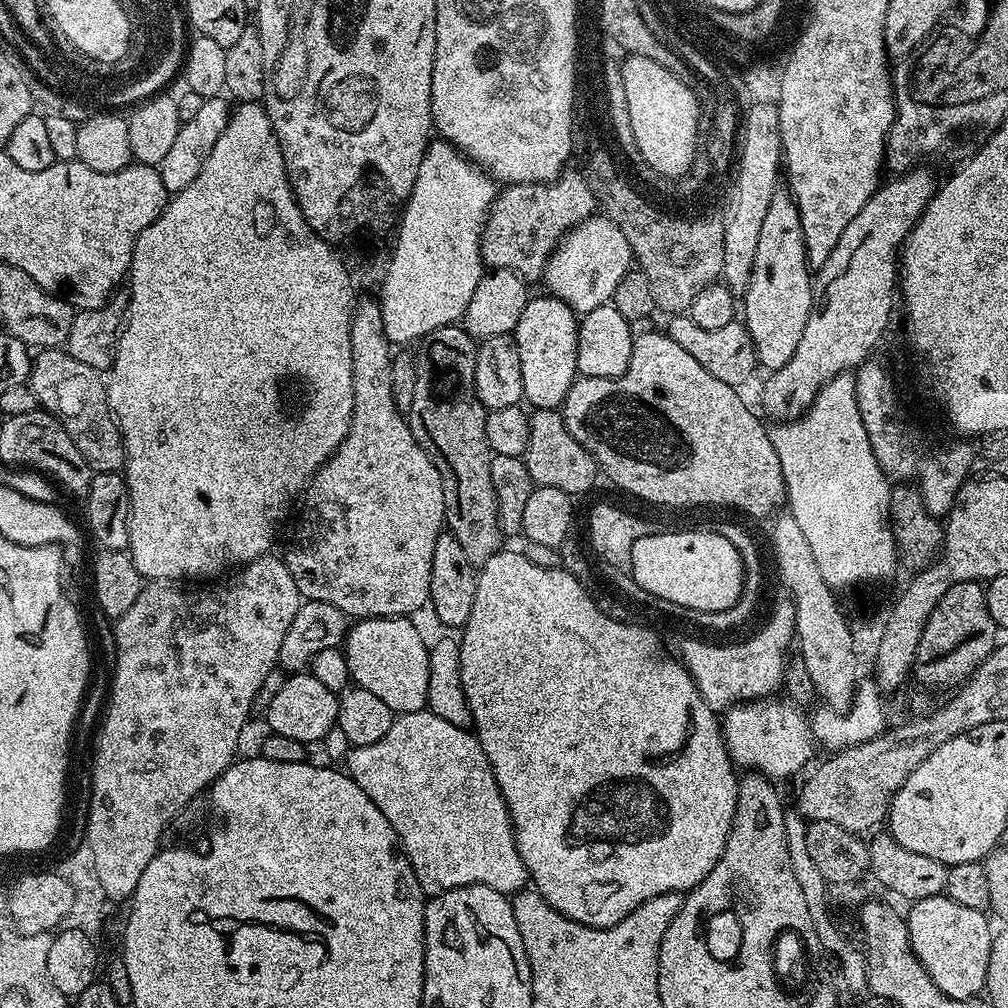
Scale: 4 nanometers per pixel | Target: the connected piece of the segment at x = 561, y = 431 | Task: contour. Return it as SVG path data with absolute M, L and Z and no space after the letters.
M555 408L535 409L528 417L530 438L522 457L526 470L530 470L530 478L536 486L554 486L554 490L562 490L573 498L579 498L596 484L598 469L596 460L578 442L574 442L574 434L566 430L563 415Z

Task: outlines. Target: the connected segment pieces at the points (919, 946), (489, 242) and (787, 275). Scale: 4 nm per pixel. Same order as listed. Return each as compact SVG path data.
M946 894L922 898L915 901L909 908L912 909L906 912L906 919L912 952L922 962L922 966L926 966L934 986L938 986L938 990L942 990L942 994L950 998L971 1000L979 997L988 983L990 950L994 935L994 928L988 925L987 915L978 910L970 910L970 906L961 906L959 902L954 902Z
M565 170L554 180L546 184L510 184L497 195L496 201L488 212L488 219L484 221L484 231L480 233L480 256L489 269L505 268L523 276L525 281L539 281L544 274L544 267L556 245L560 243L572 228L587 220L597 211L594 197L590 194L588 179L583 171L571 172Z
M777 187L770 198L770 206L762 222L762 230L758 233L758 246L754 253L754 266L750 270L750 282L742 294L742 322L754 342L756 363L761 369L768 368L769 373L778 371L794 356L794 349L802 339L802 330L806 330L806 321L812 309L812 282L814 276L808 267L806 246L802 234L802 222L798 214L796 199L787 187Z

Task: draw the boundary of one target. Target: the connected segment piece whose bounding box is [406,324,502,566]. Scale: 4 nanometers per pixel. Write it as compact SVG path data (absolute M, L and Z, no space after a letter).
M447 324L438 330L434 330L430 334L426 334L419 341L418 347L424 353L418 356L416 373L418 374L418 386L414 389L414 402L410 406L410 410L406 414L408 425L412 427L414 438L428 452L428 457L434 462L434 466L438 466L438 474L442 478L442 490L444 491L444 519L446 521L447 531L454 534L454 538L458 538L458 543L462 545L462 550L466 554L466 558L470 558L470 562L477 566L485 564L490 558L494 558L496 552L501 551L502 533L498 526L498 502L494 498L494 482L490 482L490 462L494 455L491 448L486 442L486 418L488 412L485 409L484 403L476 396L476 387L474 386L474 366L476 365L476 350L478 347L477 341L463 327L456 324Z

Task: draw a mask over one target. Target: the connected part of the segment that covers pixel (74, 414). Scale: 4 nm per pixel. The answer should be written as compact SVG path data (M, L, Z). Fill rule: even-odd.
M46 348L35 353L27 385L34 390L37 405L62 422L66 434L74 438L74 446L78 446L93 473L123 469L124 438L108 405L105 377L97 369L78 362L78 358L64 348Z

